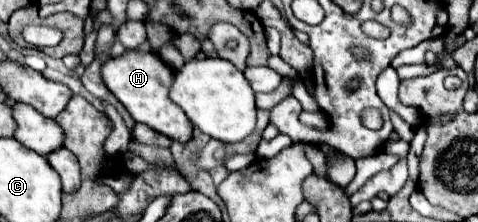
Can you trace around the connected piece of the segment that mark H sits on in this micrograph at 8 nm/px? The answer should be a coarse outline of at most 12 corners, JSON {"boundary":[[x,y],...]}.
{"boundary":[[156,53],[102,65],[108,91],[136,123],[180,143],[190,119],[168,97],[174,71]]}

